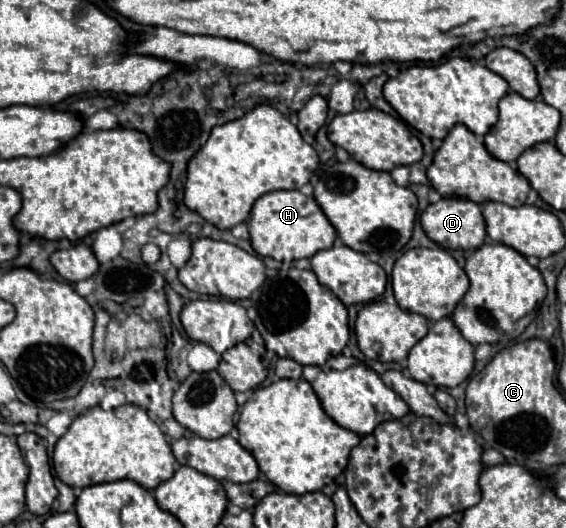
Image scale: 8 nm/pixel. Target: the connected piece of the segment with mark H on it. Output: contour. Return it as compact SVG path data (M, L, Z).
M278 190L260 196L246 220L250 244L260 256L270 256L278 262L294 262L312 258L316 252L332 248L336 230L316 204L314 196L304 196L300 190Z

